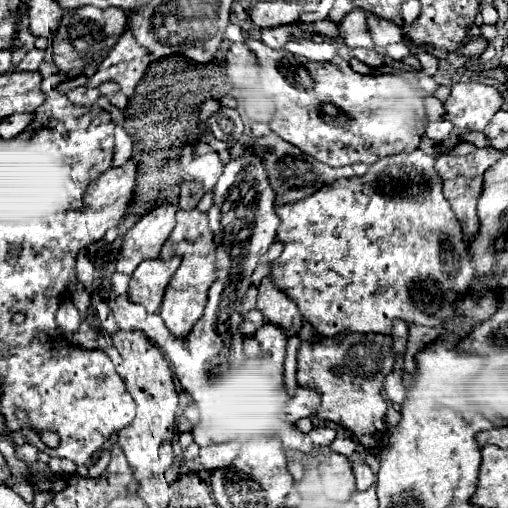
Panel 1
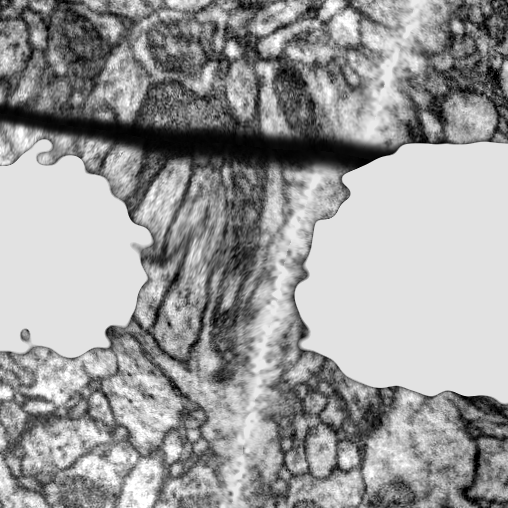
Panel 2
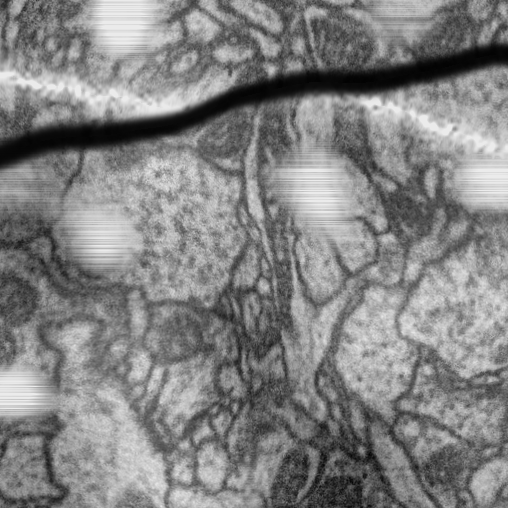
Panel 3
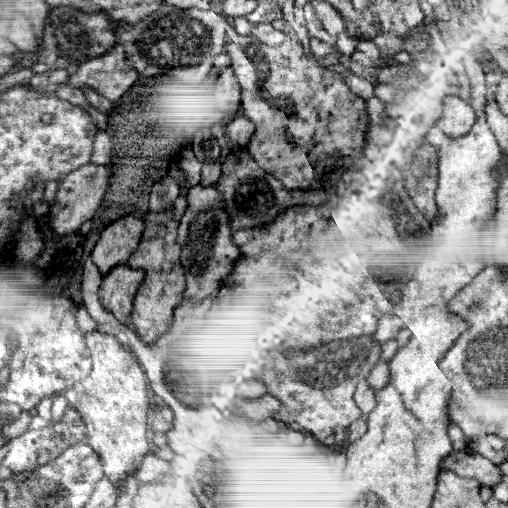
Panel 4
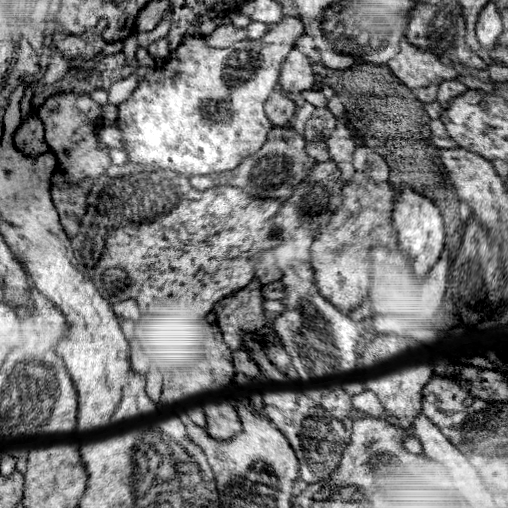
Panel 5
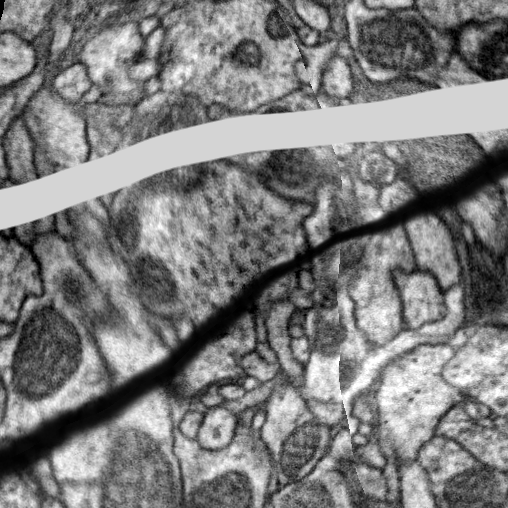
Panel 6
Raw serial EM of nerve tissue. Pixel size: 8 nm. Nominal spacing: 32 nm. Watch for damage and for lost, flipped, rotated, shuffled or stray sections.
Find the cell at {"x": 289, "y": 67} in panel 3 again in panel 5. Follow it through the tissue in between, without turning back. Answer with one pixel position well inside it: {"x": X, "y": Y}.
{"x": 296, "y": 72}

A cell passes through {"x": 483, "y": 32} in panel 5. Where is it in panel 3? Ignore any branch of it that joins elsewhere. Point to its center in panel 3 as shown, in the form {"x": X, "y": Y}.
{"x": 486, "y": 32}

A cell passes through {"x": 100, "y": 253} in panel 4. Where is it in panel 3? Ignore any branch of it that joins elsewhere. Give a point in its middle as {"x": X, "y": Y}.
{"x": 358, "y": 201}

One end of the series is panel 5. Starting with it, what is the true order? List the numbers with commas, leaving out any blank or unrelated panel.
5, 4, 6, 1, 2, 3

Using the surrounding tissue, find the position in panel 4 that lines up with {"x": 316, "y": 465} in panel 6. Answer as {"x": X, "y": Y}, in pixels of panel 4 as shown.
{"x": 198, "y": 502}

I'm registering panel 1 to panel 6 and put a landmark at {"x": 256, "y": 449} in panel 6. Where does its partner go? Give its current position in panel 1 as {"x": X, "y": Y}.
{"x": 297, "y": 499}

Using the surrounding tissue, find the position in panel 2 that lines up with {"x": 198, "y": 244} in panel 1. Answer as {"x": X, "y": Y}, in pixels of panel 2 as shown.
{"x": 213, "y": 208}

